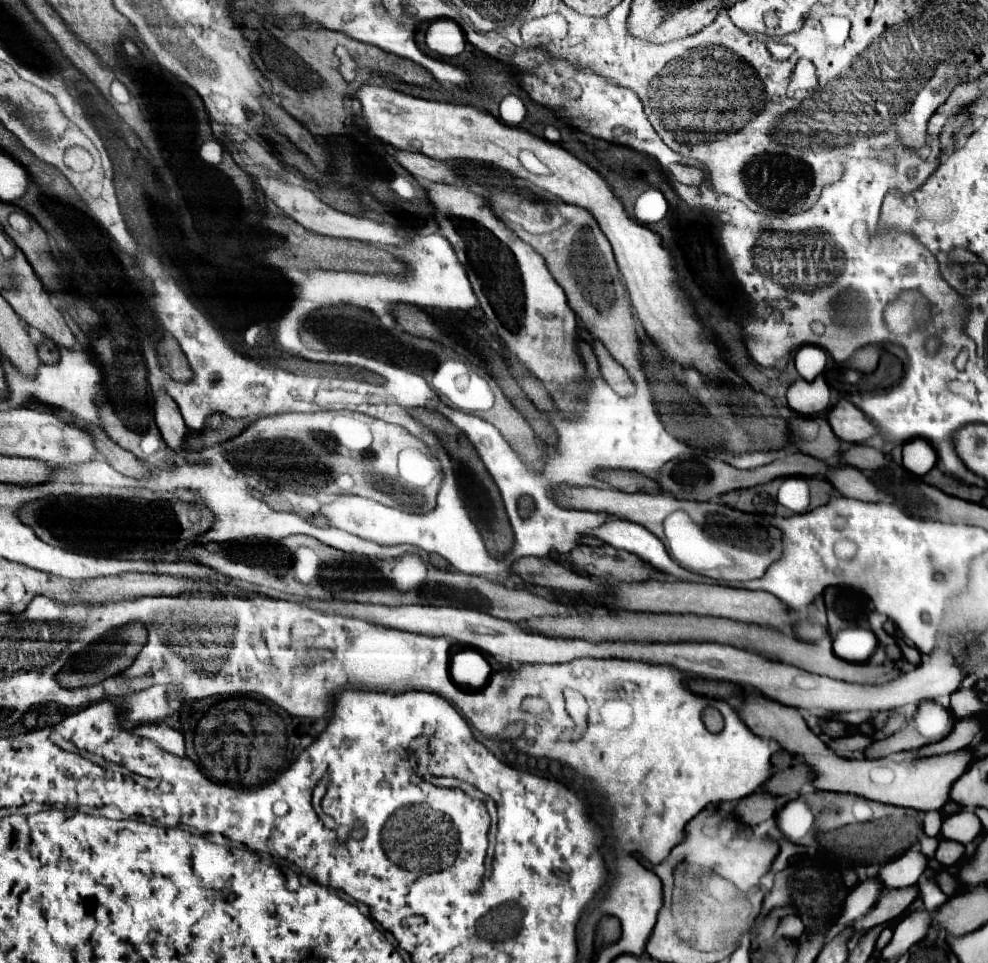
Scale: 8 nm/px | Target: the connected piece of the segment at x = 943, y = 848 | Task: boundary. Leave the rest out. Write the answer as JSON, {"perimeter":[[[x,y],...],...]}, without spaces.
{"perimeter":[[[943,839],[937,847],[937,853],[935,853],[935,859],[941,865],[947,865],[947,867],[955,865],[961,857],[963,857],[963,845],[955,843],[955,841],[949,841],[949,839]]]}

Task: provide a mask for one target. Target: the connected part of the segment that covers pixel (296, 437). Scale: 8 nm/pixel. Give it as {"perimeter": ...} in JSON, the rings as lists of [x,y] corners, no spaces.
{"perimeter":[[[319,411],[319,413],[285,413],[285,415],[271,415],[261,417],[247,425],[241,435],[225,441],[221,447],[227,453],[227,461],[239,469],[241,473],[273,487],[275,491],[295,491],[295,493],[349,493],[375,499],[389,507],[399,507],[403,511],[431,511],[435,507],[435,497],[439,491],[441,477],[435,479],[433,485],[423,489],[405,487],[399,481],[397,473],[397,455],[407,447],[419,447],[419,439],[409,435],[403,427],[391,425],[379,419],[373,419],[363,413],[355,411]]]}

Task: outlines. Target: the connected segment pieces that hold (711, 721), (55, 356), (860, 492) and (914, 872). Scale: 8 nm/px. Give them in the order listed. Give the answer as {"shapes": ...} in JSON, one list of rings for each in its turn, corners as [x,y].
{"shapes":[[[[705,709],[703,721],[711,733],[719,733],[723,729],[723,717],[721,717],[721,713],[717,713],[717,709]]],[[[43,339],[43,343],[39,345],[39,359],[47,365],[53,365],[59,361],[59,347],[53,345],[53,341]]],[[[855,467],[835,469],[827,479],[833,481],[835,489],[839,489],[839,493],[845,497],[859,501],[879,501],[879,489]]],[[[907,851],[903,857],[883,865],[873,877],[887,889],[901,889],[917,885],[925,867],[927,859],[919,851]]]]}

